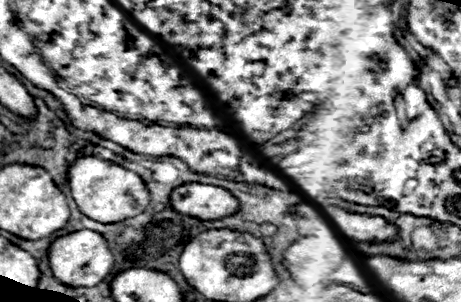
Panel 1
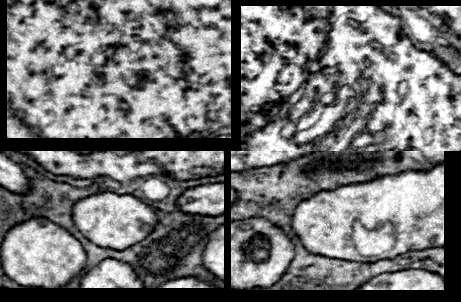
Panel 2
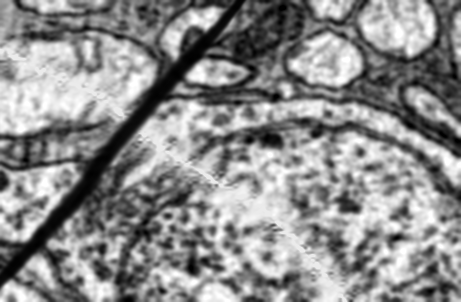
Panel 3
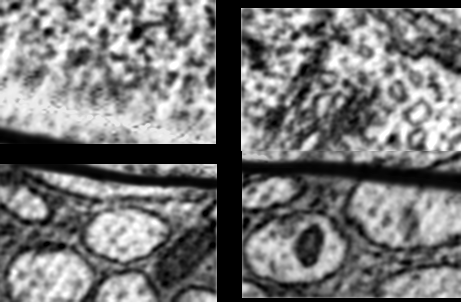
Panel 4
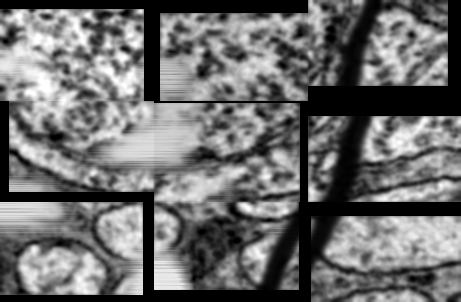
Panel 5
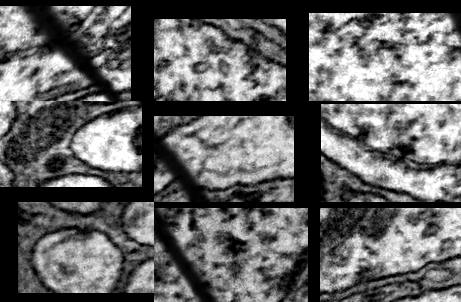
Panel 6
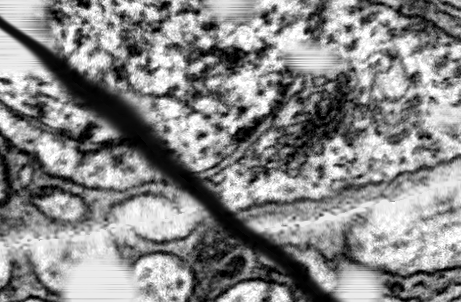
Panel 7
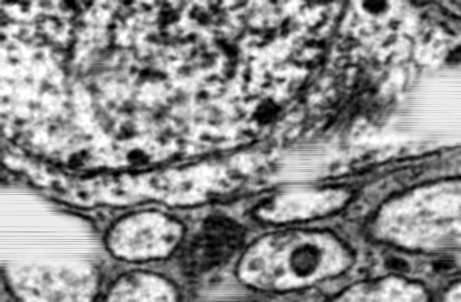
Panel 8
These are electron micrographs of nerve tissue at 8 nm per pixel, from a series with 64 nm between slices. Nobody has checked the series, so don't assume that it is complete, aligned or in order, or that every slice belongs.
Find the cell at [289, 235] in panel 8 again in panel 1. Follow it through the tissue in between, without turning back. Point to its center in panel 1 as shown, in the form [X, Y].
[225, 266]

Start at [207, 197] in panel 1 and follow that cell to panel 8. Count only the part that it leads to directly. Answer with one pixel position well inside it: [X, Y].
[296, 205]

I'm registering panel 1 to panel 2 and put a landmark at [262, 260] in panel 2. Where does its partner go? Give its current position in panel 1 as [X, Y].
[248, 281]

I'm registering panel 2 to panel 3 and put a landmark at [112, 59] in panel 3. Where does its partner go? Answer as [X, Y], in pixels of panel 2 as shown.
[345, 232]

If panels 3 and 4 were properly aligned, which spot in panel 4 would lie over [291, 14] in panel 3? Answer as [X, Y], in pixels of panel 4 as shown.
[162, 273]

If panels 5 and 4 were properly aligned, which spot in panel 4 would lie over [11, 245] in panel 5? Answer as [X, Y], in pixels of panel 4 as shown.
[3, 253]

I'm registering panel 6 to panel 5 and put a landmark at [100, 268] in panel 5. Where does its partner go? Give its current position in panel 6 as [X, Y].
[115, 255]

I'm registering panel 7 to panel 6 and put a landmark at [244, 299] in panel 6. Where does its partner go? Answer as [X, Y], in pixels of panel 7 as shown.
[232, 108]

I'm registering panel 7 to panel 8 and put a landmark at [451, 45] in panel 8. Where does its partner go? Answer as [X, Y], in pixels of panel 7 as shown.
[439, 51]

